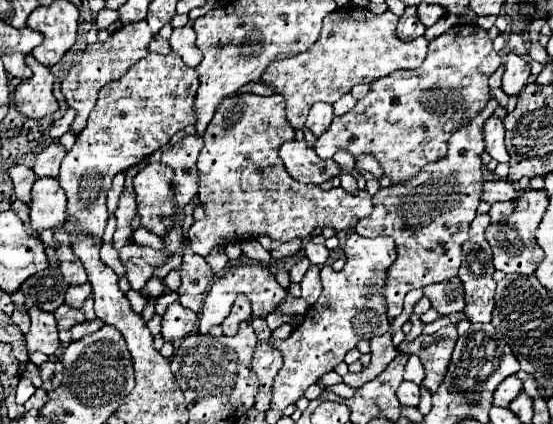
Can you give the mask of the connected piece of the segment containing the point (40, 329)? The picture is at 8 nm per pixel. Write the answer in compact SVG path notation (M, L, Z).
M29 308L31 316L31 330L25 336L27 340L27 352L43 352L47 356L53 356L59 348L59 336L57 336L57 320L53 312L45 312L39 308Z

